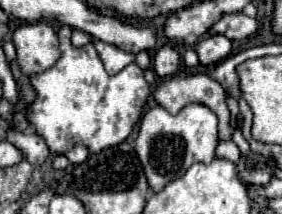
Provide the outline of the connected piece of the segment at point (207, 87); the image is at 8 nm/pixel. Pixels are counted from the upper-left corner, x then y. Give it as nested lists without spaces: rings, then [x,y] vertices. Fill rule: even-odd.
[[[204,73],[196,75],[174,75],[160,83],[154,91],[154,101],[162,105],[168,113],[178,113],[182,107],[190,103],[202,103],[210,107],[218,115],[218,133],[220,139],[230,139],[232,127],[230,127],[230,111],[224,101],[224,89],[218,85],[218,81],[210,79]]]

